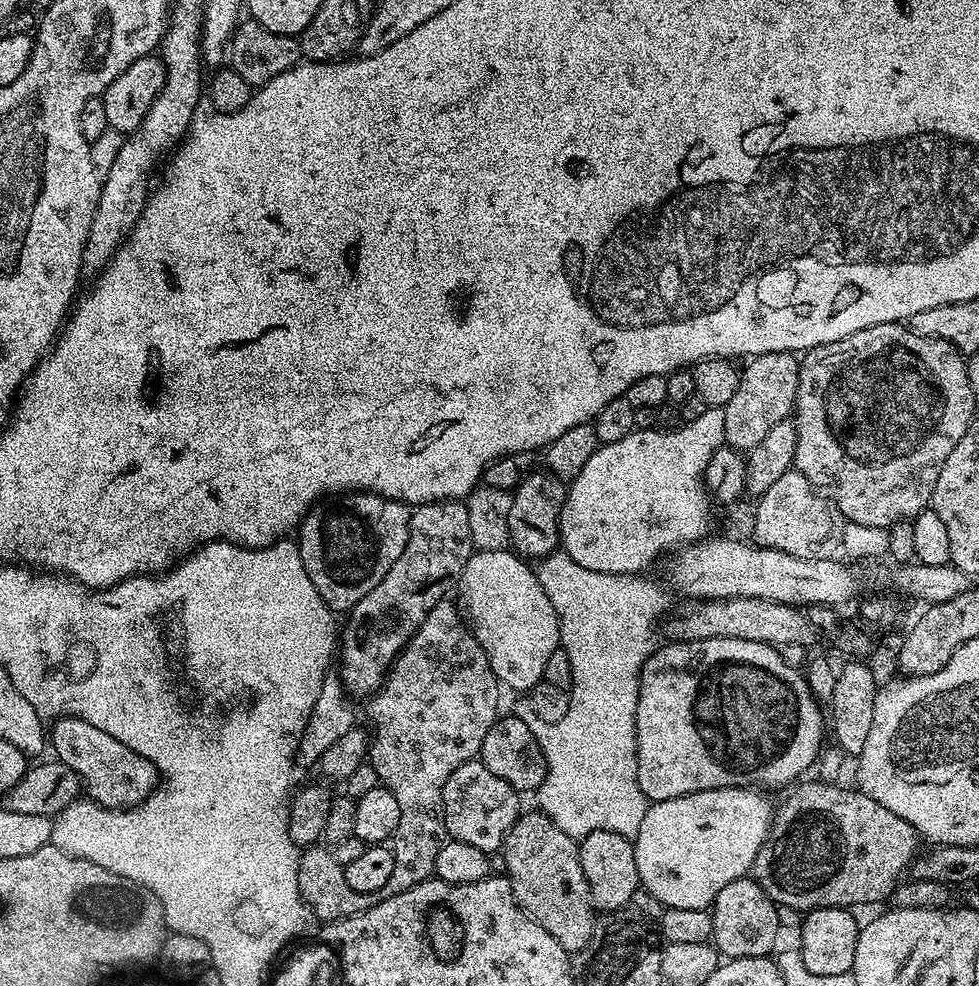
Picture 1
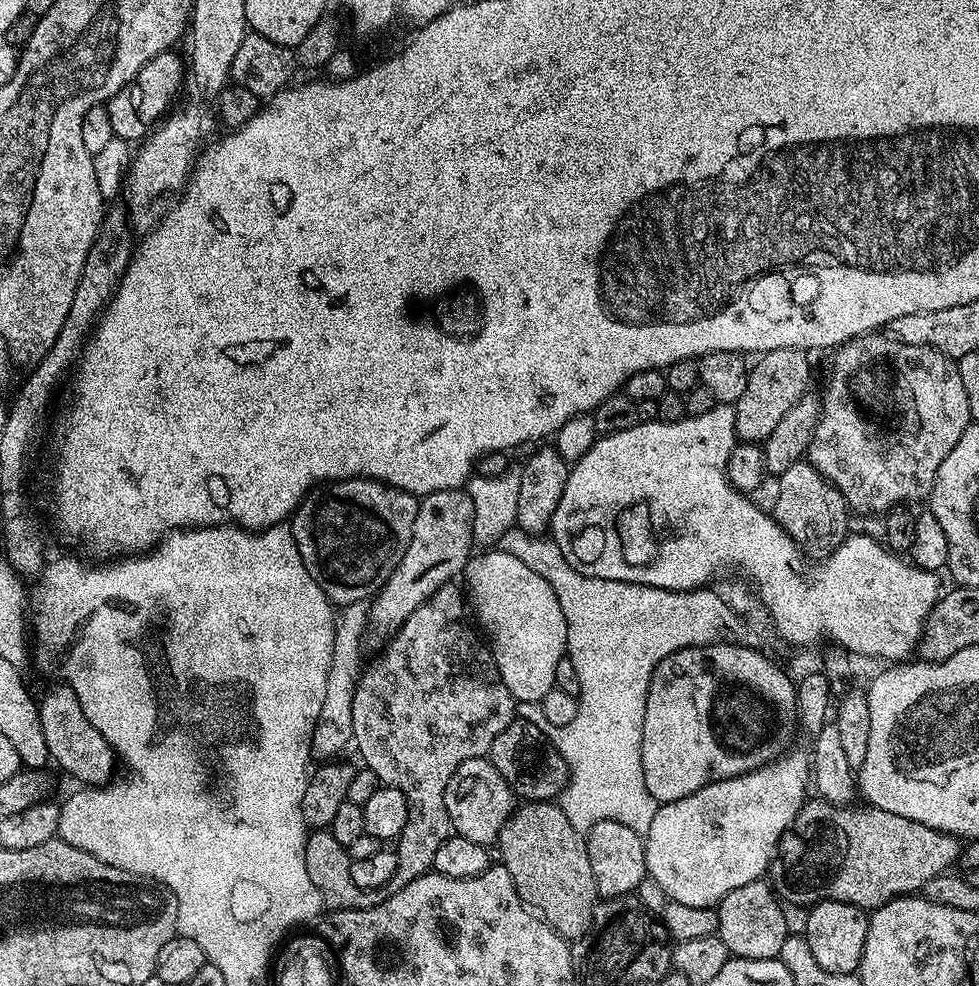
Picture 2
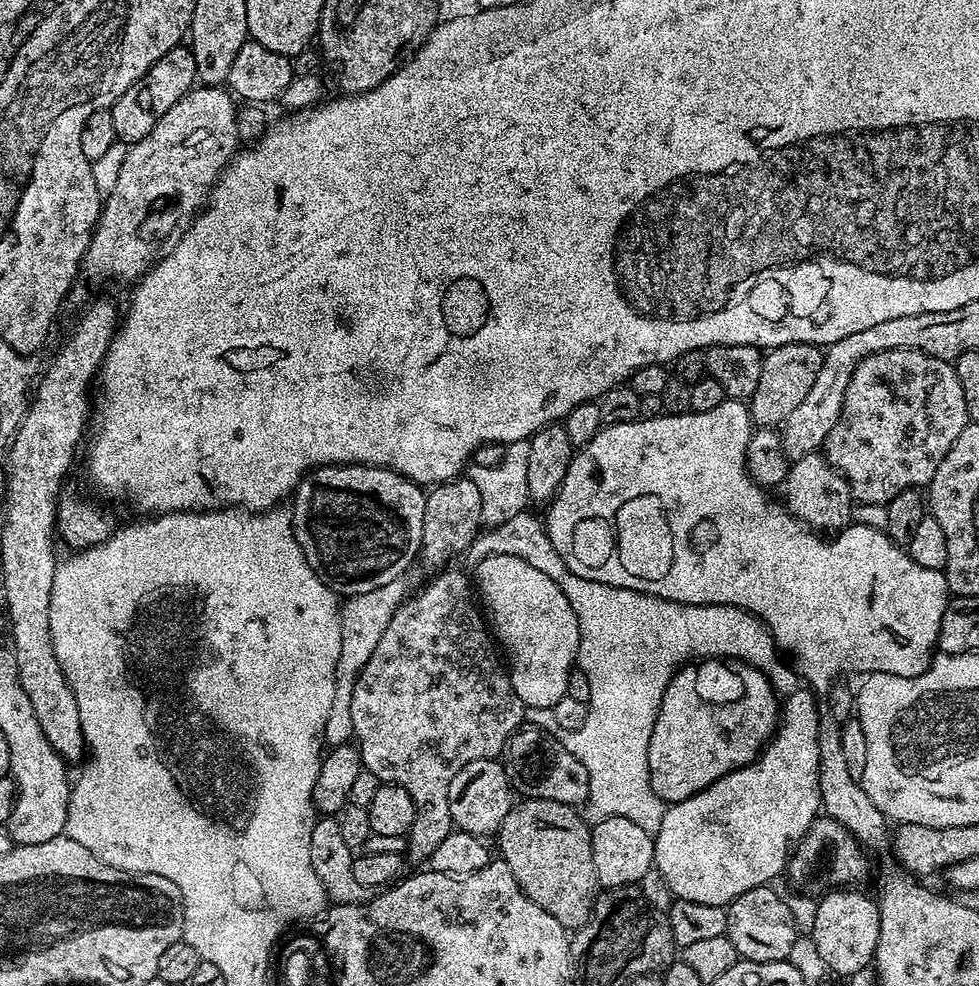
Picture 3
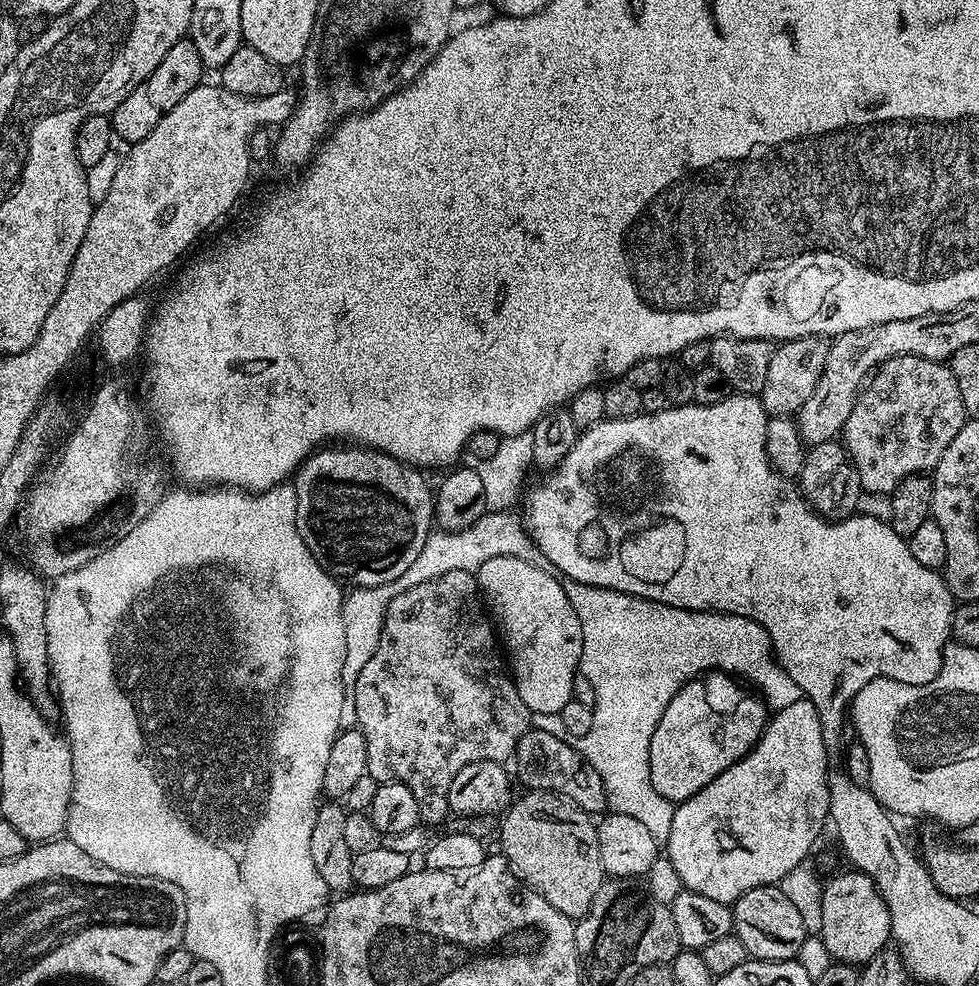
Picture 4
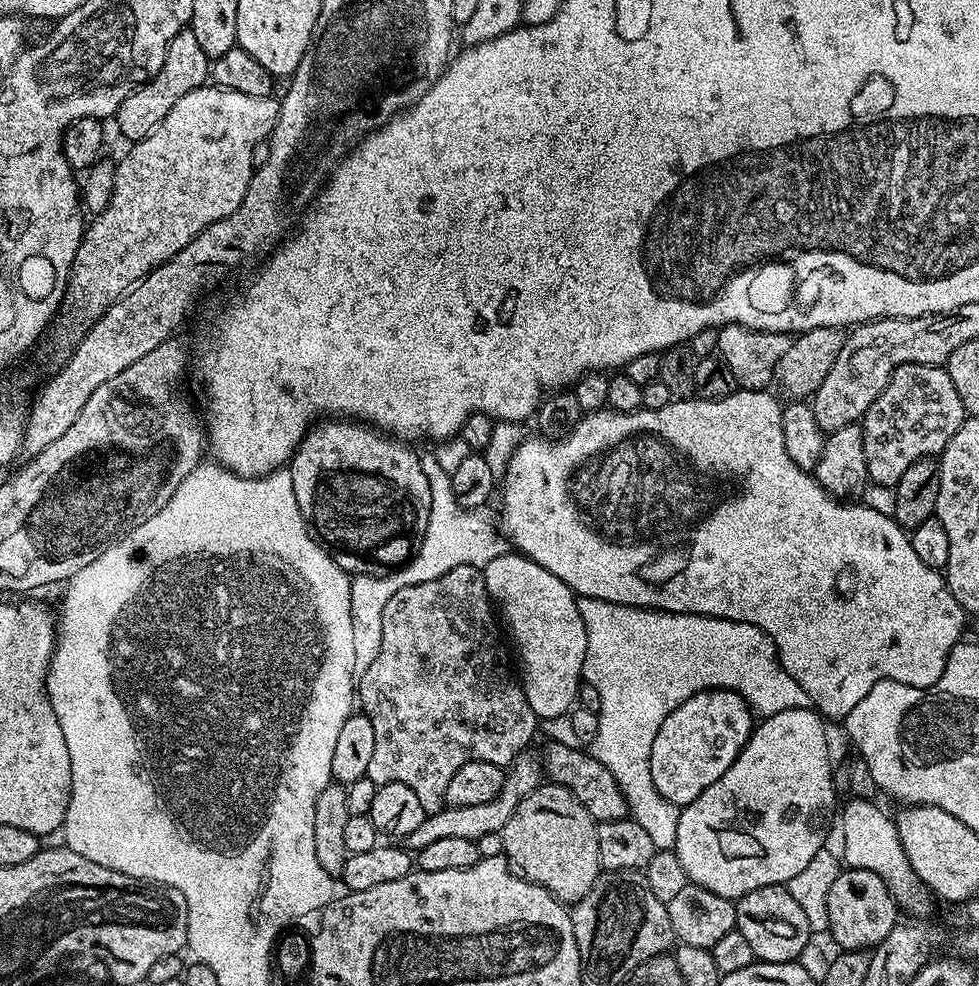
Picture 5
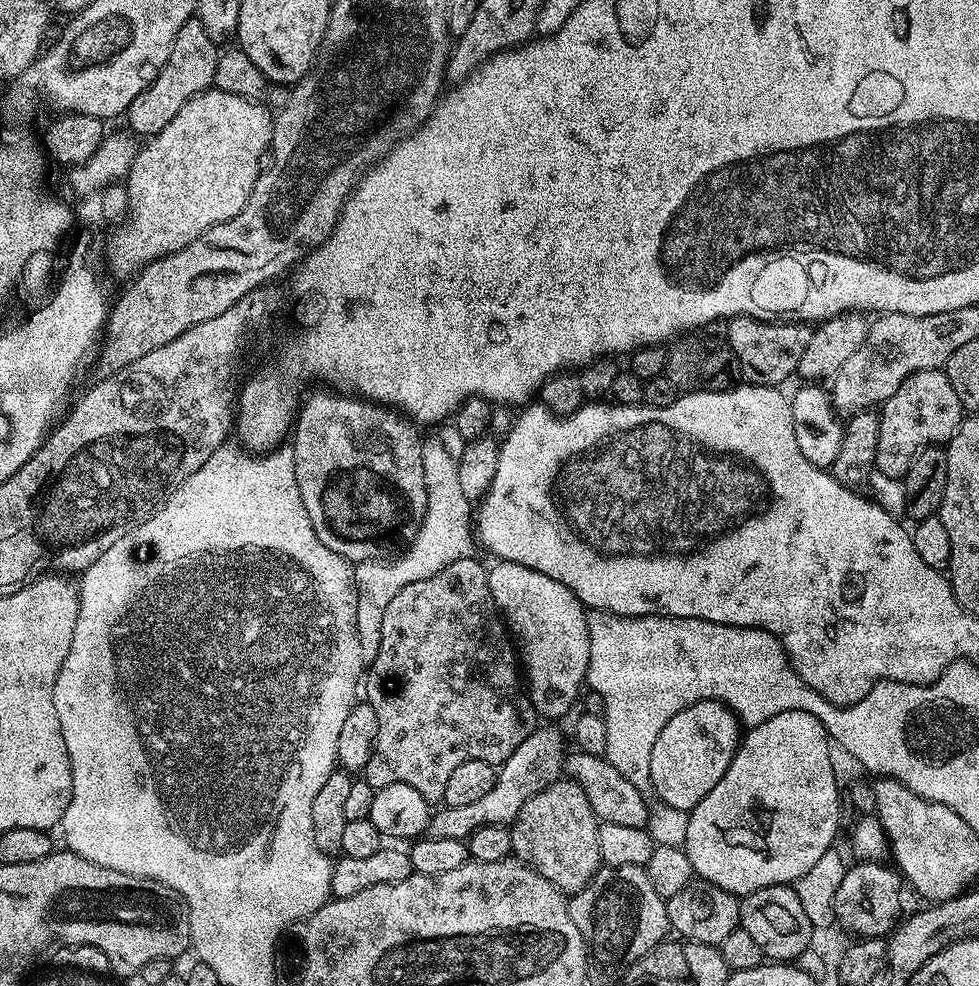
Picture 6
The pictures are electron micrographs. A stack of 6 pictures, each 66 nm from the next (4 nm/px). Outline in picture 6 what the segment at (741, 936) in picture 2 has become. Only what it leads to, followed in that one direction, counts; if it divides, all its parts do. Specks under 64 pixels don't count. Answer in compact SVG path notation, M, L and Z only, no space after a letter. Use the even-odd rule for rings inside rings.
M787 884L766 886L743 897L740 900L740 927L752 935L772 962L792 962L799 958L810 942L813 929L810 918L806 918L806 910L802 910L802 902L798 902L795 887Z

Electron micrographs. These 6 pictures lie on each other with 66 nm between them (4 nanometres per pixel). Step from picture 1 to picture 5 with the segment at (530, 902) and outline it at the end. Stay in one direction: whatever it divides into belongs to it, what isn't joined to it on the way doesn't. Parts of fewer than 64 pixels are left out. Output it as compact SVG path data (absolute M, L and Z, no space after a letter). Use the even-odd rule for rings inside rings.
M544 782L526 798L522 798L522 802L518 802L518 810L510 814L510 822L506 822L504 831L500 833L504 843L502 854L508 859L512 871L517 872L523 880L542 886L561 904L574 906L596 885L596 881L602 875L596 826L597 821L588 813L584 805L580 804L570 789Z

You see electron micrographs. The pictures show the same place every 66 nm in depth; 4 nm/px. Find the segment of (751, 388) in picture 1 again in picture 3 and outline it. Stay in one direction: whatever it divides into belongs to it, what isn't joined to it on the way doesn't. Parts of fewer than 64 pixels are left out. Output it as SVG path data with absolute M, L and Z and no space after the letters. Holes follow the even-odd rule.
M783 344L771 349L764 356L758 387L754 389L752 399L747 401L753 425L761 428L783 425L784 420L790 418L793 410L802 403L802 398L810 394L810 386L814 386L814 378L818 378L823 361L824 352L814 344Z

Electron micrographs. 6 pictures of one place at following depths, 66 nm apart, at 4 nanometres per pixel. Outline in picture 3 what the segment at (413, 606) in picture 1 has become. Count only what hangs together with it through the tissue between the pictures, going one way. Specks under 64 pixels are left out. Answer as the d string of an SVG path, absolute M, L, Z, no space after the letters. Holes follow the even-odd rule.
M466 476L456 477L444 484L437 484L427 493L426 522L422 524L419 563L428 568L444 570L456 555L467 553L482 531L481 492Z

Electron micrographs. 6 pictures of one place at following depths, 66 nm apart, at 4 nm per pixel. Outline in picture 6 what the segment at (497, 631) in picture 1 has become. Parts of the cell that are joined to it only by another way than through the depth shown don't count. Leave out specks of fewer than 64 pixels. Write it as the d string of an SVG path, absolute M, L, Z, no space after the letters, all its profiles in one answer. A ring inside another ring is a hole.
M501 560L493 565L488 568L490 594L518 645L528 700L534 706L537 717L549 716L552 719L549 721L556 722L575 704L577 707L588 679L588 612L580 599L562 586L562 582L538 570L530 570L509 560Z

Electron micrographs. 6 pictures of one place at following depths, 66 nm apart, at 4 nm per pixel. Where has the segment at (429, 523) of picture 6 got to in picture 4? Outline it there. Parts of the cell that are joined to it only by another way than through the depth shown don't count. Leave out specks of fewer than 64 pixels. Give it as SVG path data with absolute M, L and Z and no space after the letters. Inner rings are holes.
M515 511L484 513L478 522L468 528L459 528L457 532L447 530L433 530L426 538L426 546L422 546L422 554L410 562L410 570L402 574L402 578L394 578L394 582L374 586L373 588L352 588L345 595L342 606L342 622L346 630L346 658L341 678L345 682L351 681L374 658L380 645L380 635L384 632L384 618L388 614L388 607L398 594L406 594L414 586L422 582L430 582L430 578L438 578L450 570L466 570L475 573L482 566L482 562L490 562L490 558L522 558L531 564L543 565L544 555L532 541L532 536L524 526L524 521Z

